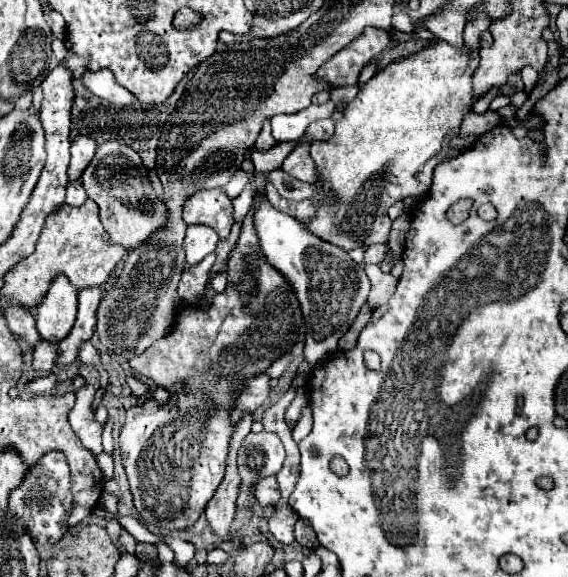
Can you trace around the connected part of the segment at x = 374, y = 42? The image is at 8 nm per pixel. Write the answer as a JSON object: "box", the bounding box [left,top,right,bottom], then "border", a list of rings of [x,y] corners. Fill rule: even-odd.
{"box":[319,28,391,86],"border":[[[367,28],[367,32],[359,36],[359,40],[353,40],[347,48],[343,48],[343,52],[337,52],[337,56],[323,64],[319,74],[327,78],[333,86],[355,86],[363,66],[375,56],[379,56],[389,44],[389,40],[391,38],[387,32]]]}

